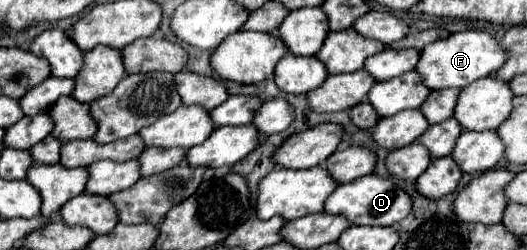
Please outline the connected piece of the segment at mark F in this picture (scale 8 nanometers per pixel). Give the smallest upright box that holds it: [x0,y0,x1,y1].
[417,31,509,89]

